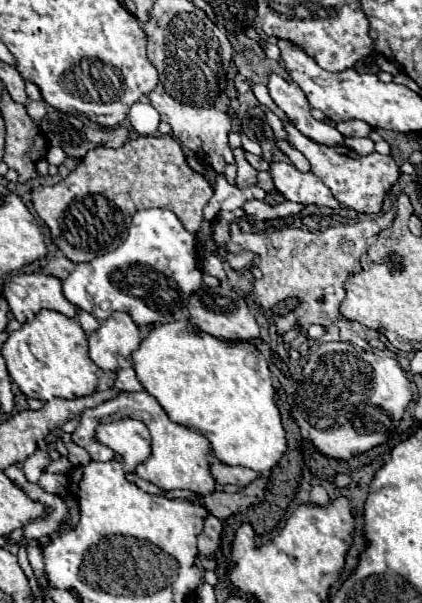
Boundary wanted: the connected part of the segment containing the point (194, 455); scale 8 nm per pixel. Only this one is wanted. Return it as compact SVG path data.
M146 390L144 392L122 392L120 396L92 408L92 410L86 410L80 416L80 426L72 434L72 442L82 446L84 450L88 450L92 460L100 460L100 462L112 460L114 452L110 448L106 448L102 442L98 442L94 438L94 434L96 434L96 428L104 420L116 416L118 412L120 412L120 418L140 420L150 430L152 456L148 458L148 462L138 466L138 476L140 478L144 478L144 480L148 480L148 482L152 482L152 484L156 484L156 486L160 486L164 490L190 490L194 494L202 494L202 496L206 496L206 494L210 494L214 490L216 482L210 476L210 458L212 458L210 442L202 434L196 434L190 428L172 422L168 418L168 414L164 412L164 408Z

